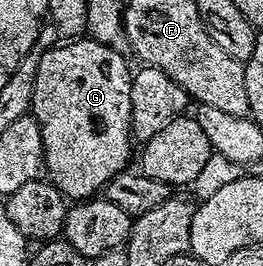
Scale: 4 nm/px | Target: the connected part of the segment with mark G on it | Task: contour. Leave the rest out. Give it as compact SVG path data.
M77 37L56 46L60 47L50 48L40 60L35 60L30 114L40 127L44 146L42 167L47 178L69 200L83 201L101 192L116 174L129 166L128 143L132 122L130 85L133 72L128 71L127 61L116 49L99 38Z

